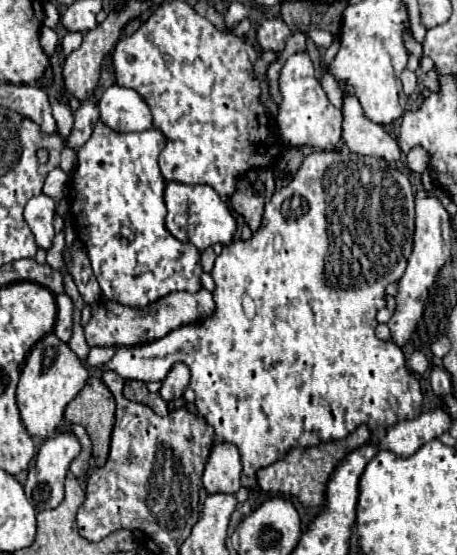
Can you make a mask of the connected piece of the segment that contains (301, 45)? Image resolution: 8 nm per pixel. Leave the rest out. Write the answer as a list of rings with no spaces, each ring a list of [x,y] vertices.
[[[292,33],[290,39],[286,41],[286,49],[282,53],[282,59],[290,57],[296,51],[304,51],[304,49],[306,49],[306,35],[304,33]]]

